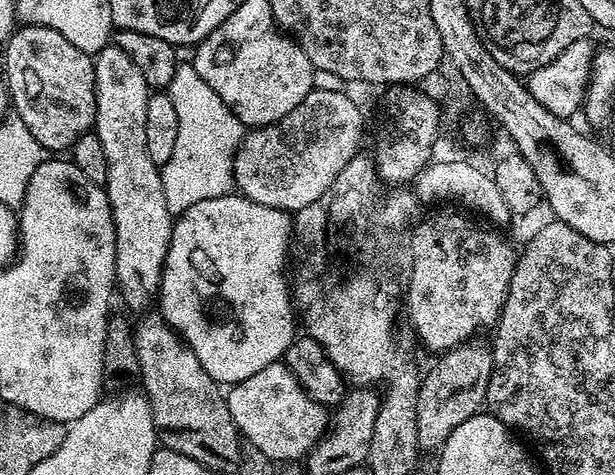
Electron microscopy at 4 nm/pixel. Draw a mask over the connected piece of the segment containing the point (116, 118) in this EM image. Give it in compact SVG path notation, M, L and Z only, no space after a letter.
M114 44L96 53L94 61L94 129L101 138L107 164L105 187L114 214L117 242L116 285L128 310L141 314L158 293L173 226L173 214L165 201L162 171L146 149L146 107L151 90L129 54Z

